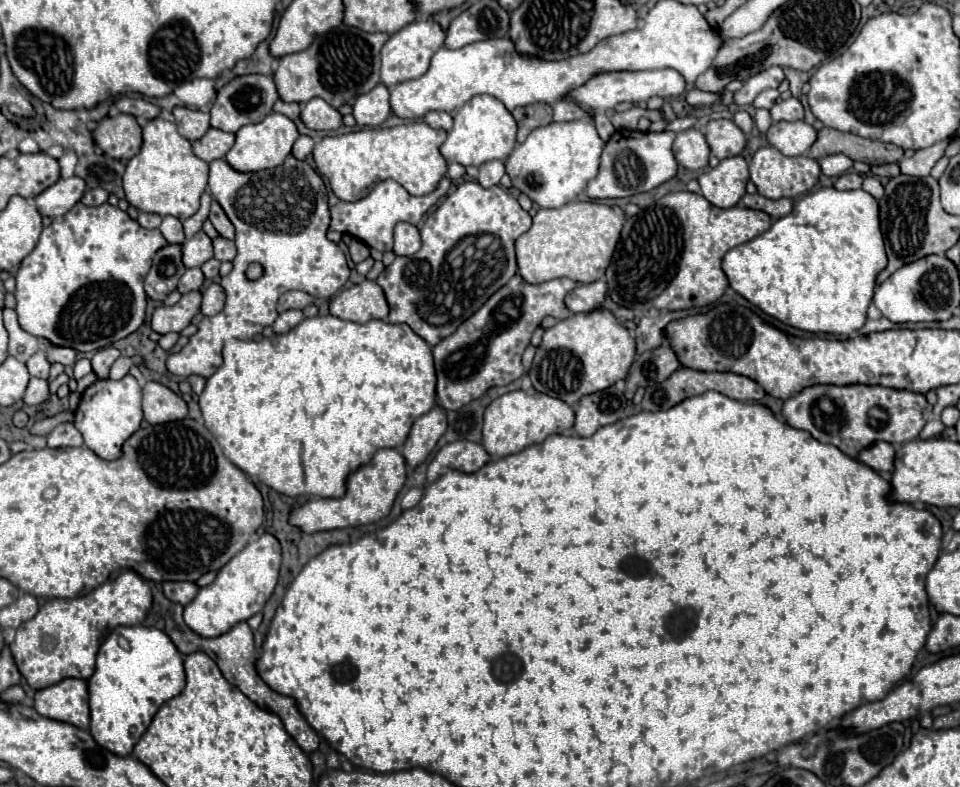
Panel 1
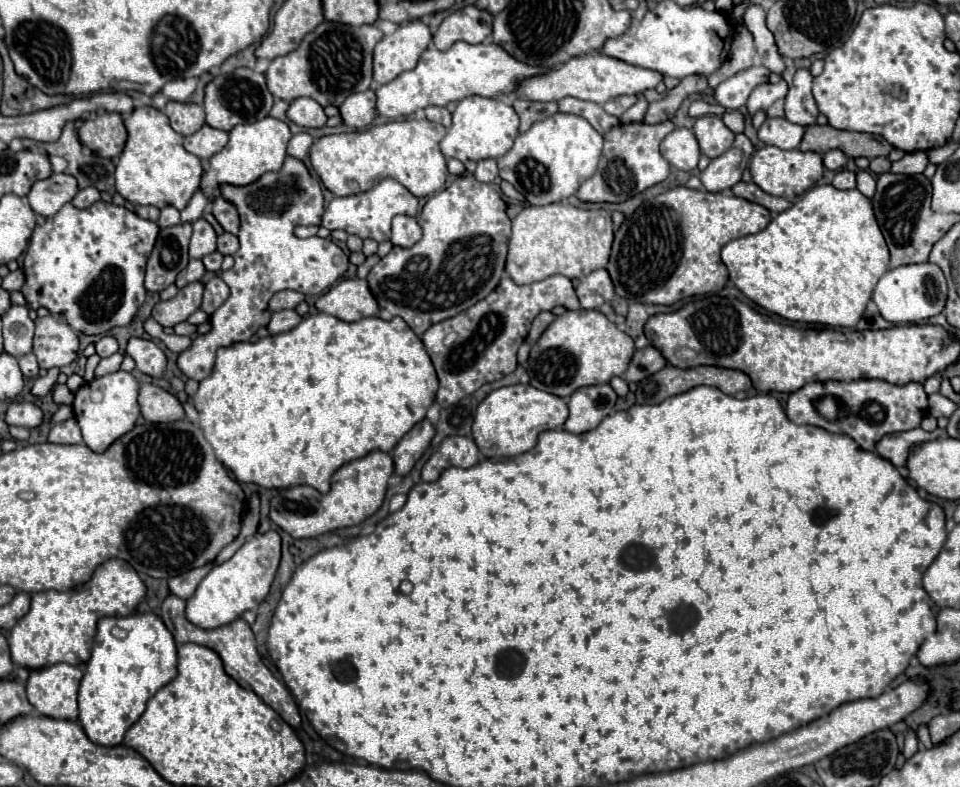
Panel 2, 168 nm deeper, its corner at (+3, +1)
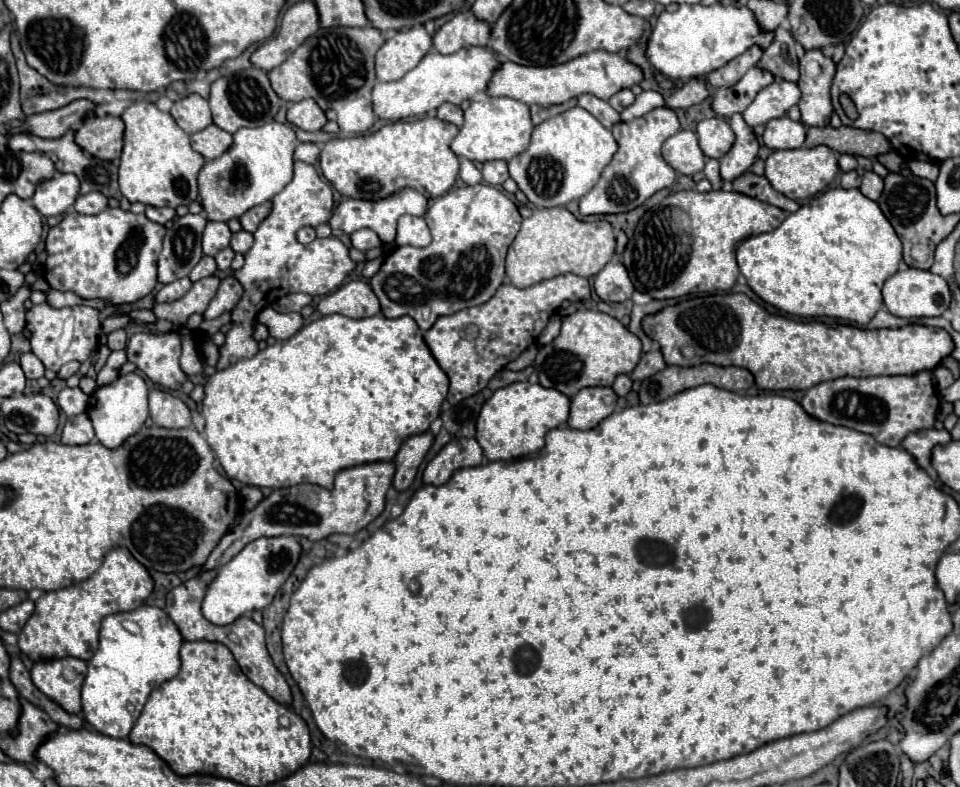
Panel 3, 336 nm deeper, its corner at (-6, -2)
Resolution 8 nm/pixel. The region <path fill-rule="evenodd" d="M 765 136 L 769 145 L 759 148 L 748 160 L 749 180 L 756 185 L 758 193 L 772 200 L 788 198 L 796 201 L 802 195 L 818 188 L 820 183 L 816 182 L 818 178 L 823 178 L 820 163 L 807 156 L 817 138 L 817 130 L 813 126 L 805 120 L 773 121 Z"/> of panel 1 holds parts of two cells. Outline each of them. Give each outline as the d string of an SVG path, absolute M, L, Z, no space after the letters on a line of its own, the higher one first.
M805 120L773 121L765 133L769 145L780 150L784 156L807 155L817 138L817 130Z
M772 145L759 148L753 157L748 160L748 163L749 180L756 185L758 193L772 200L788 198L796 201L802 195L806 195L809 191L818 188L820 183L816 184L816 182L818 182L818 178L823 178L818 160L813 160L813 158L807 155L795 157L784 156L780 150L777 150Z

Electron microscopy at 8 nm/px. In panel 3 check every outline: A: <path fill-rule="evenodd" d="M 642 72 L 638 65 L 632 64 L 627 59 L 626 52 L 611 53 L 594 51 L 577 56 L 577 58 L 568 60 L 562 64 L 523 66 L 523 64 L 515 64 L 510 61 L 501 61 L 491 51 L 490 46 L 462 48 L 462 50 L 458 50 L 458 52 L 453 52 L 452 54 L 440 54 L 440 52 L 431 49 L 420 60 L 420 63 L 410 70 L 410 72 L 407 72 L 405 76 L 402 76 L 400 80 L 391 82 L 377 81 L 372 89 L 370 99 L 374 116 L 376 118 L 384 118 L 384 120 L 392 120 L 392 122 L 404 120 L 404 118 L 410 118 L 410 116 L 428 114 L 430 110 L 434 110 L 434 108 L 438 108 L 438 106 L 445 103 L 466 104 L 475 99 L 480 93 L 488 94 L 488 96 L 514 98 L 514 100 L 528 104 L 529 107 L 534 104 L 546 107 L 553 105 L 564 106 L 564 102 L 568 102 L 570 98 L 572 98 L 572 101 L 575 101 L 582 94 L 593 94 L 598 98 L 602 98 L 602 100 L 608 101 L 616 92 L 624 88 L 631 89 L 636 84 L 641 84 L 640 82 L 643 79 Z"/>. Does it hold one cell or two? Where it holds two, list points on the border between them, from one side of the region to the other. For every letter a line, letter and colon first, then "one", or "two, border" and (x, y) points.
A: two, border (501, 61), (493, 70), (484, 90), (485, 92)

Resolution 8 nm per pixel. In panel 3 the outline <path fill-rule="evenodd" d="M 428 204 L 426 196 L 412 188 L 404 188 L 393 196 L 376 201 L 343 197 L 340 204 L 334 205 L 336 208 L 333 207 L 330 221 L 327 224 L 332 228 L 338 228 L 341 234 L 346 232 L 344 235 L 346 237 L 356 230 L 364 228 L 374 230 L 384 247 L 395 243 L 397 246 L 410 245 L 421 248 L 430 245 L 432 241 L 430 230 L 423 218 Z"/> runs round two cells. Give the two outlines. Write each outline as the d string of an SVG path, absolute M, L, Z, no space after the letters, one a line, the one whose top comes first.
M404 188L400 192L396 192L393 196L376 201L361 200L343 197L340 204L334 205L330 215L330 221L327 222L332 228L338 228L338 231L344 236L356 232L356 230L368 228L374 230L378 234L384 247L393 243L397 234L397 222L401 216L411 214L412 216L424 217L428 209L429 201L426 196L420 194L418 190L412 188Z
M406 214L397 222L397 234L393 243L397 246L410 245L417 248L430 245L430 230L423 217Z

